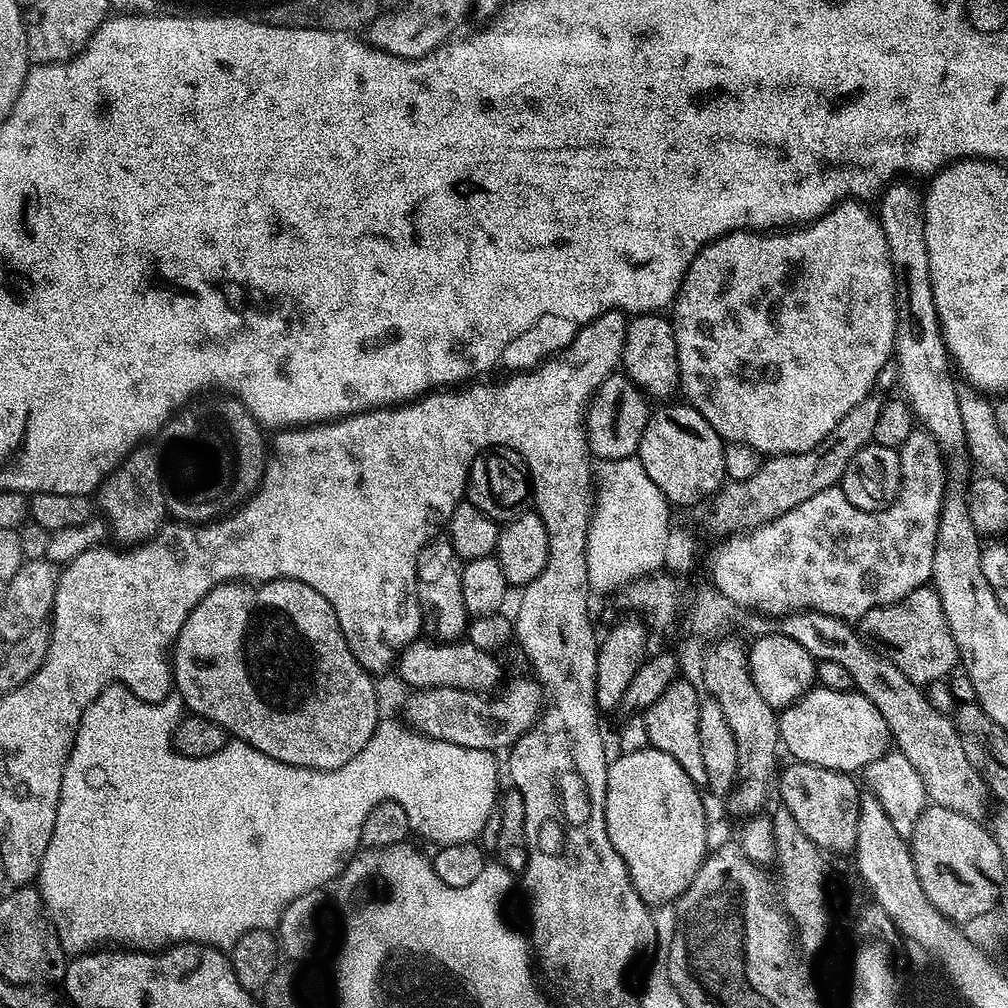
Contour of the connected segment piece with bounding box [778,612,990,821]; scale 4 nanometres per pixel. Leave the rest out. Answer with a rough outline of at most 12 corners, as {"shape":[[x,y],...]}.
{"shape":[[793,612],[784,635],[878,706],[932,804],[985,819],[988,787],[951,719],[847,620]]}

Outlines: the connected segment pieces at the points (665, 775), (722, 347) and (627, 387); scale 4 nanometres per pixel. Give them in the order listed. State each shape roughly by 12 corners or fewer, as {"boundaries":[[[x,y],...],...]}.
{"boundaries":[[[662,750],[608,766],[606,830],[645,904],[710,849],[697,781]],[[855,198],[701,248],[679,391],[725,442],[816,448],[896,340]],[[623,374],[598,385],[586,408],[597,461],[639,453],[650,415]]]}

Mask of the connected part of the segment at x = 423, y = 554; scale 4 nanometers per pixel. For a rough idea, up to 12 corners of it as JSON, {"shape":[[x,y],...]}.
{"shape":[[447,538],[418,554],[416,596],[435,639],[460,642],[470,617],[462,561]]}

